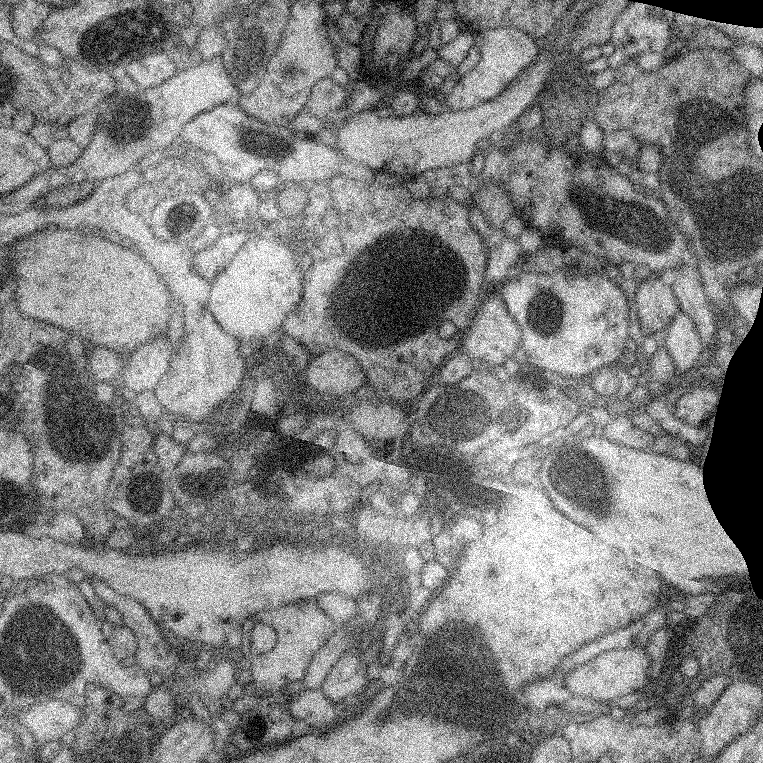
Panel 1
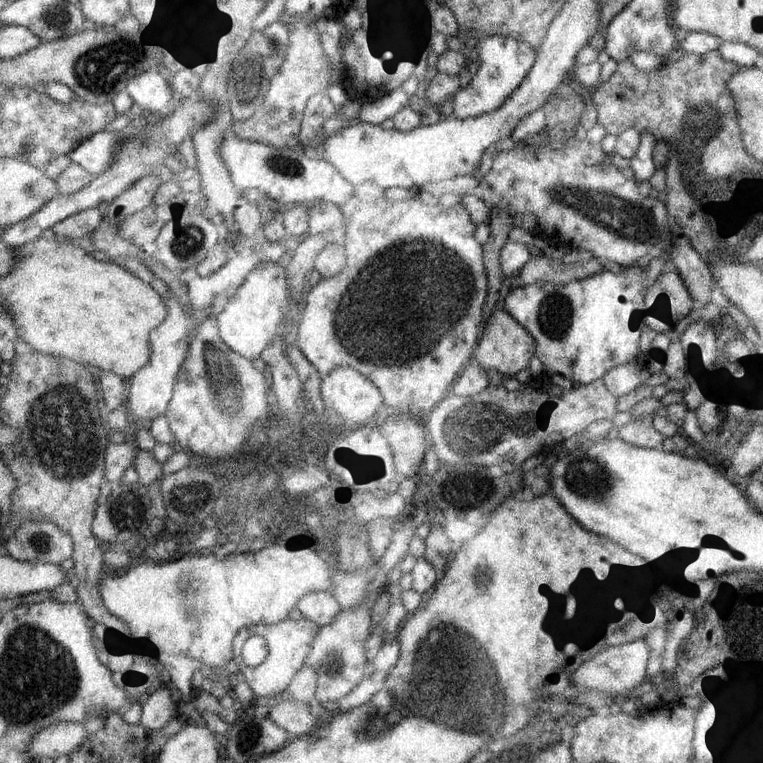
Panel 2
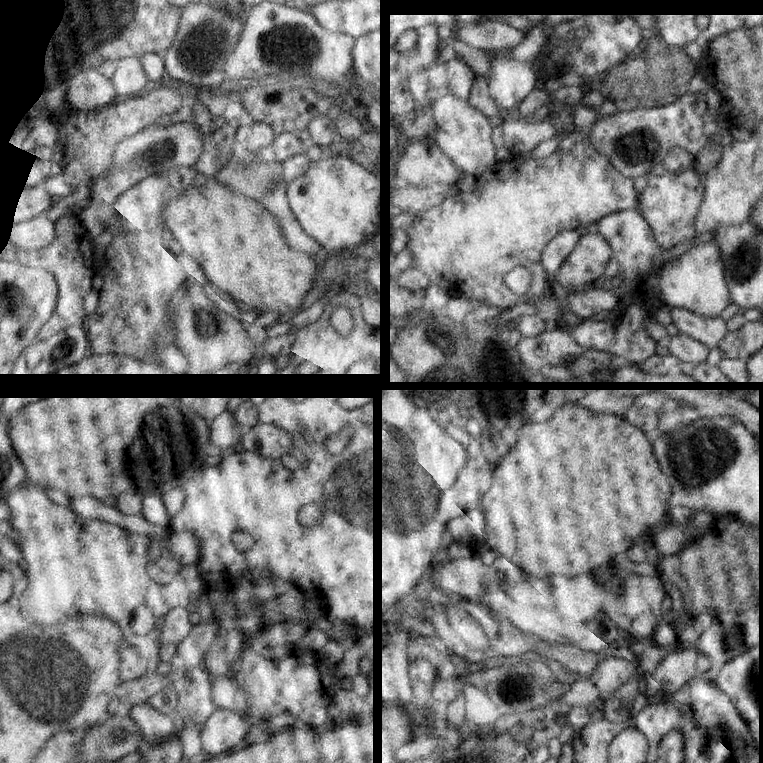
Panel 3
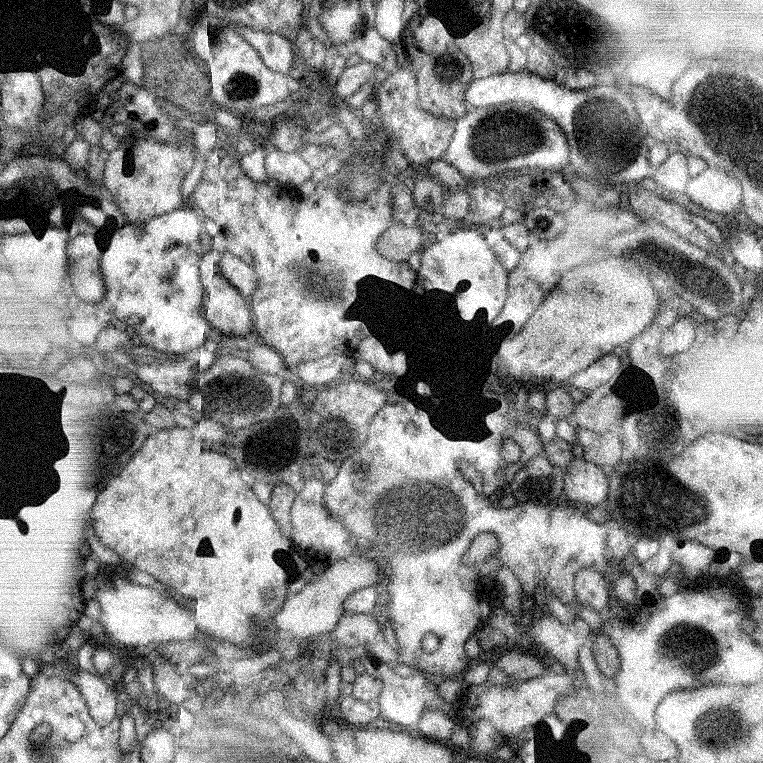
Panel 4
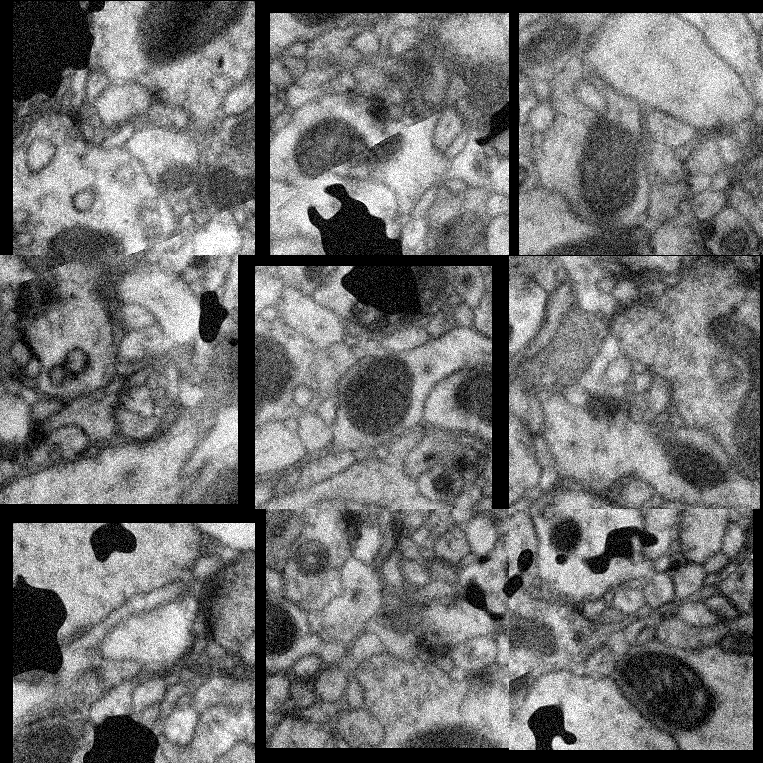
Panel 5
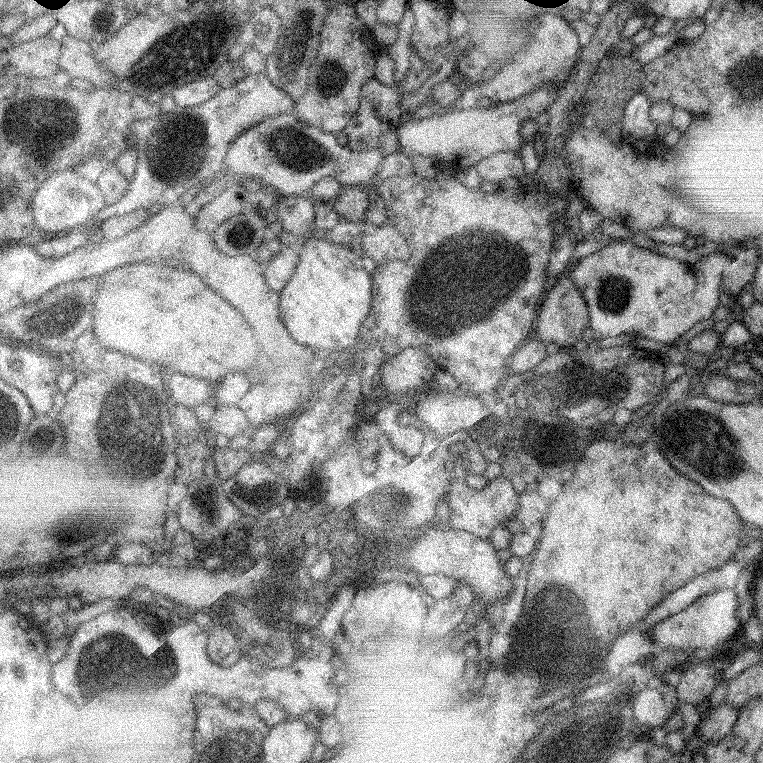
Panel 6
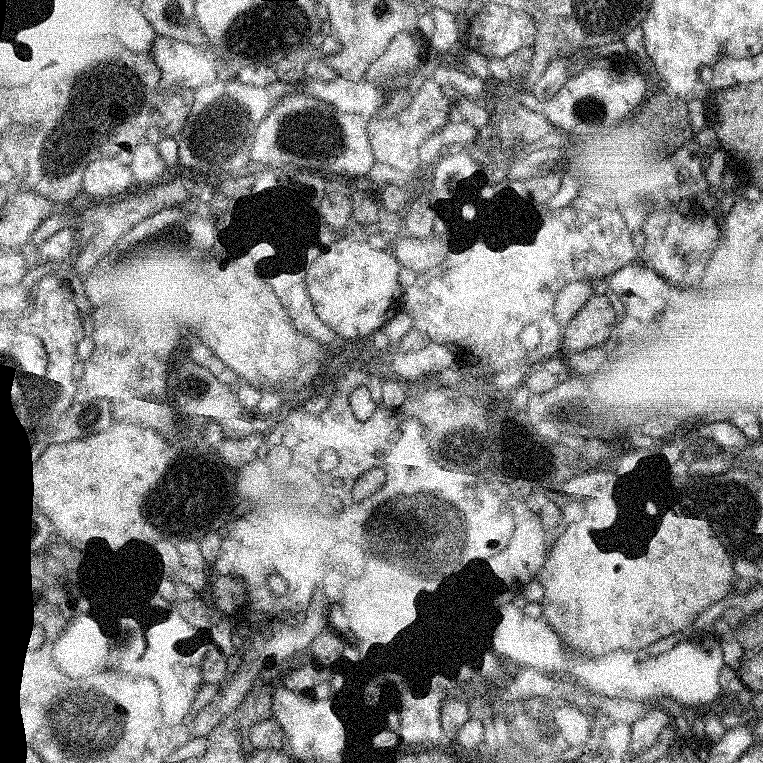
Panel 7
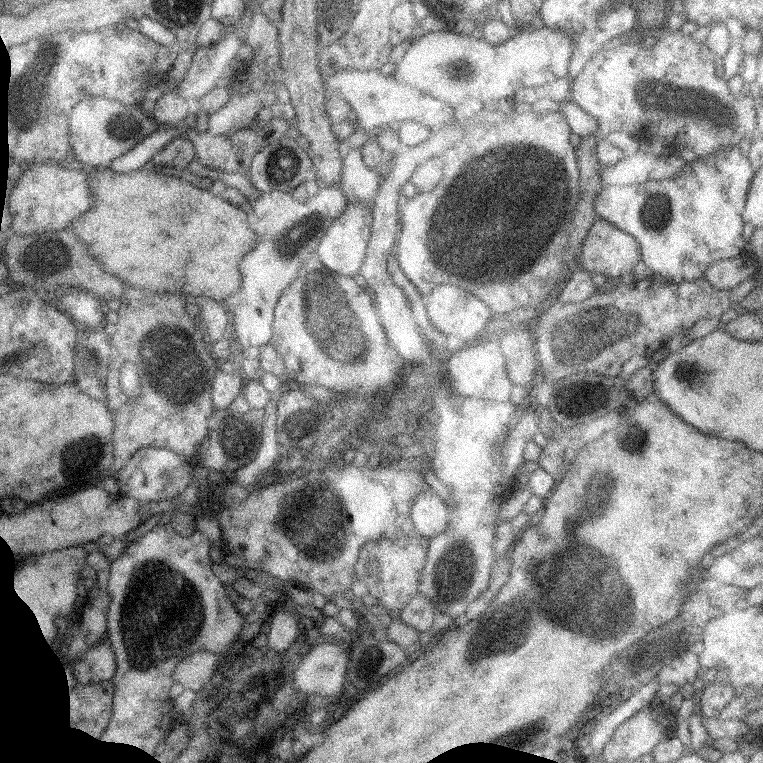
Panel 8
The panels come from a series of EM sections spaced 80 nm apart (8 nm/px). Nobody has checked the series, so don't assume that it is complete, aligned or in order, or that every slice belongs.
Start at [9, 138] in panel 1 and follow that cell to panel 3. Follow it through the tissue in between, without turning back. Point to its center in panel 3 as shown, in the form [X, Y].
[89, 91]

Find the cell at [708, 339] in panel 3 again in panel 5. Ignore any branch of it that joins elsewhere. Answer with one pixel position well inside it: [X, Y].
[590, 540]

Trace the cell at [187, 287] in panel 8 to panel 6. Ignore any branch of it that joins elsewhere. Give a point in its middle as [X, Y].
[171, 316]

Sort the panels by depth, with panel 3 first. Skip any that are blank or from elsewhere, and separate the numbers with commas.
3, 7, 4, 5, 6, 1, 2, 8

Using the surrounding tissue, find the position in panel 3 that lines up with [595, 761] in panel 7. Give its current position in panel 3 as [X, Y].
[563, 713]

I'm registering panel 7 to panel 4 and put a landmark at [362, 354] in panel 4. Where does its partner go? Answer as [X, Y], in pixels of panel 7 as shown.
[449, 366]

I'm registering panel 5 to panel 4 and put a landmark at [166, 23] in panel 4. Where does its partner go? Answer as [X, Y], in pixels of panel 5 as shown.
[577, 300]

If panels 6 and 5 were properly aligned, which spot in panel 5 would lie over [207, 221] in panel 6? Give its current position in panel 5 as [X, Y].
[409, 469]

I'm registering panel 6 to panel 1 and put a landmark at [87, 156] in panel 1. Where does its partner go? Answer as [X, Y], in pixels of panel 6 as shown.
[141, 186]

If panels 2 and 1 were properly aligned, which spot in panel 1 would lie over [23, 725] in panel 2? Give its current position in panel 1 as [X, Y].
[28, 704]

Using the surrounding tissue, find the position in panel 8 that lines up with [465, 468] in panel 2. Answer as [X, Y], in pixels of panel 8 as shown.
[574, 375]

